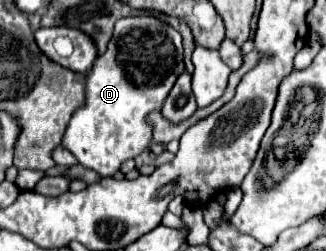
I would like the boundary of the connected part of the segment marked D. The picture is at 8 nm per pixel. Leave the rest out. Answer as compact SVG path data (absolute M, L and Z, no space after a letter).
M137 16L137 18L119 20L115 24L115 32L107 46L107 52L99 56L93 68L87 72L85 104L73 112L67 124L67 130L63 134L61 146L67 148L79 160L79 164L95 170L101 176L113 176L125 160L139 156L151 144L153 126L149 124L147 116L163 108L165 98L169 96L175 80L179 78L183 70L185 66L183 66L181 36L169 24L163 24L161 20L153 16Z

